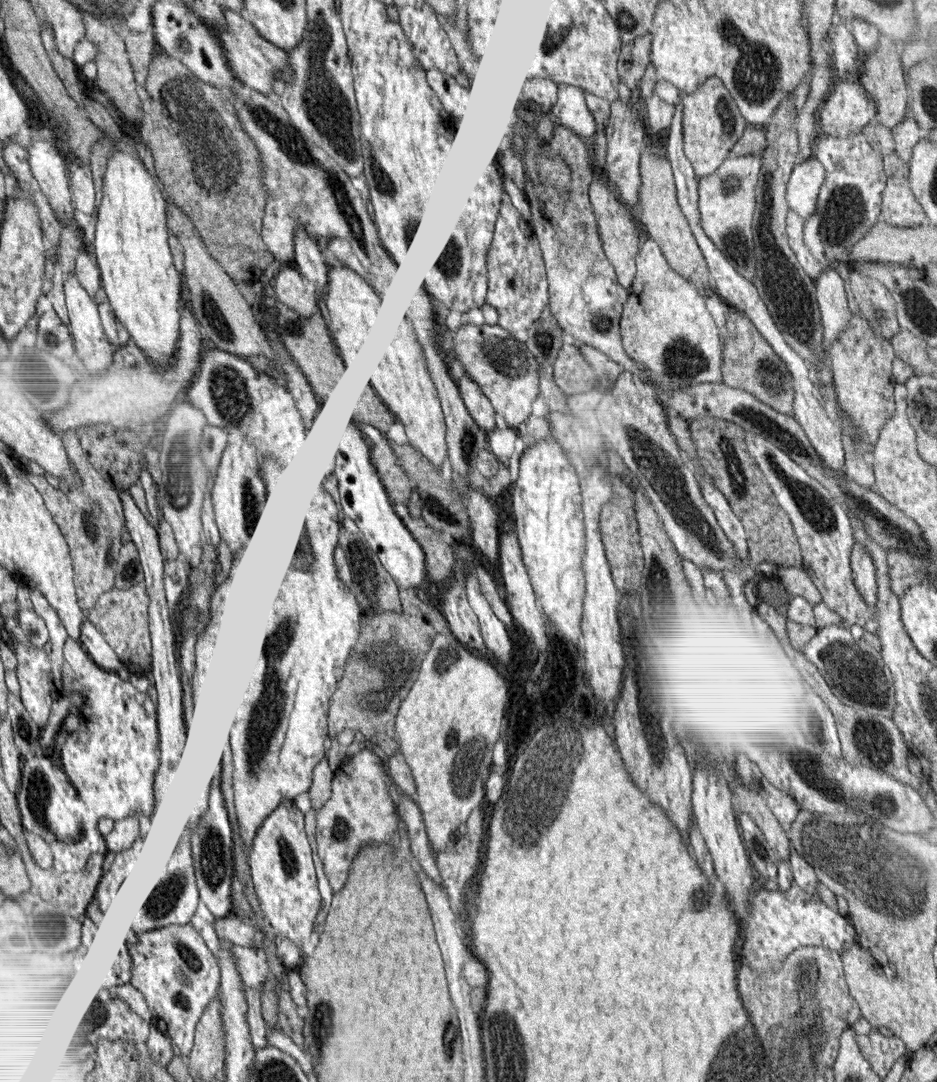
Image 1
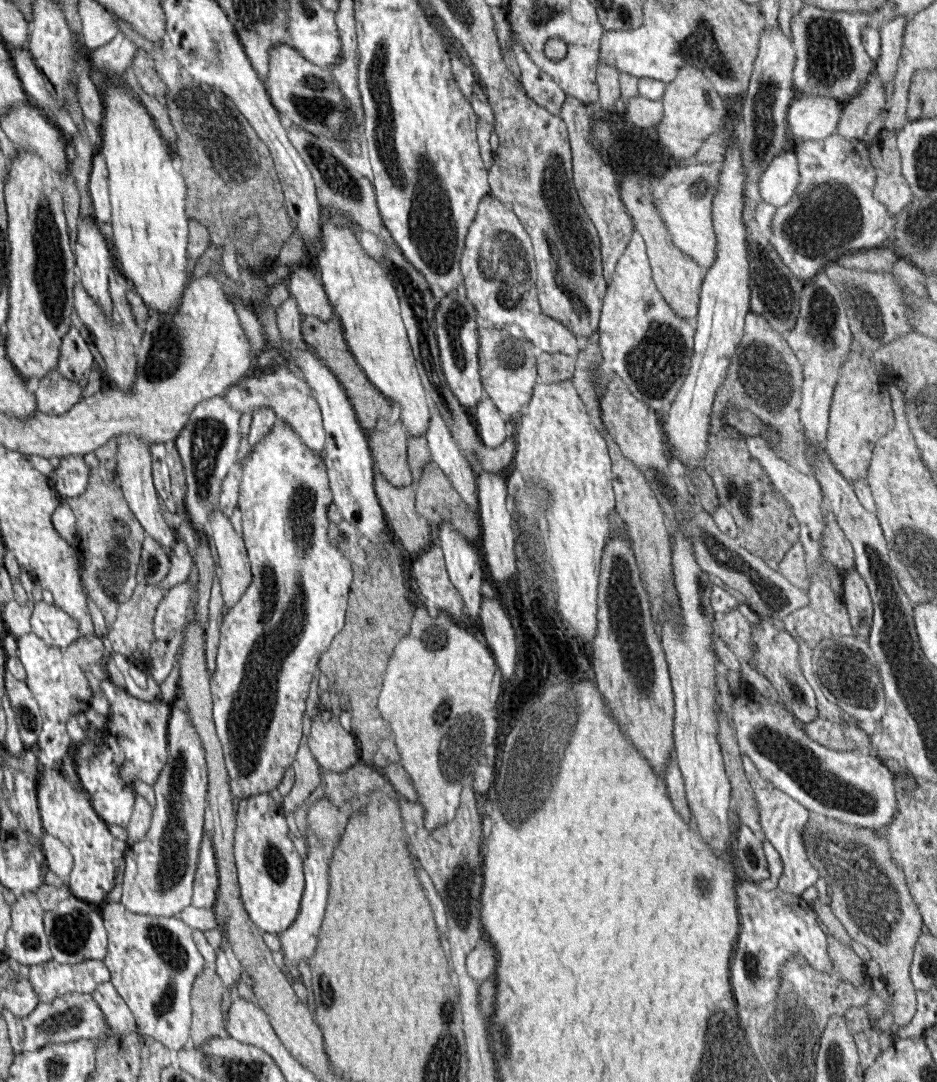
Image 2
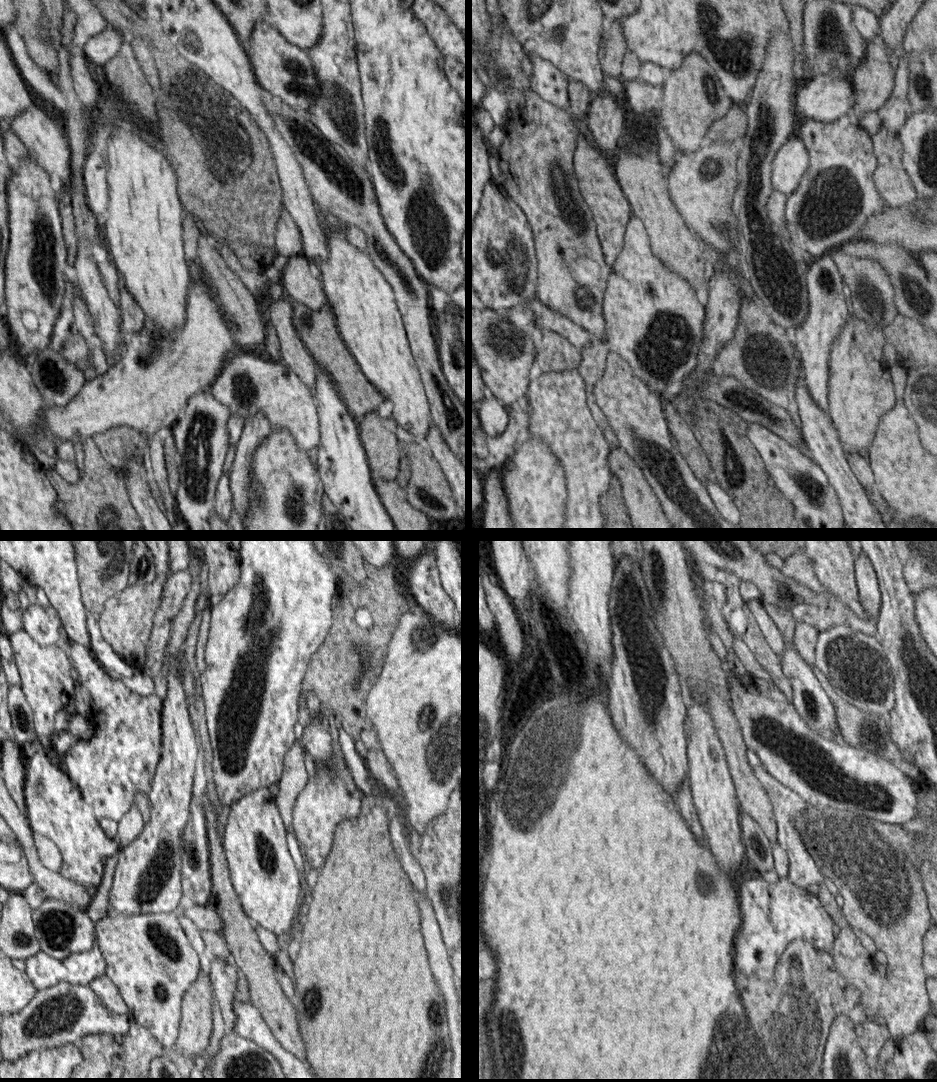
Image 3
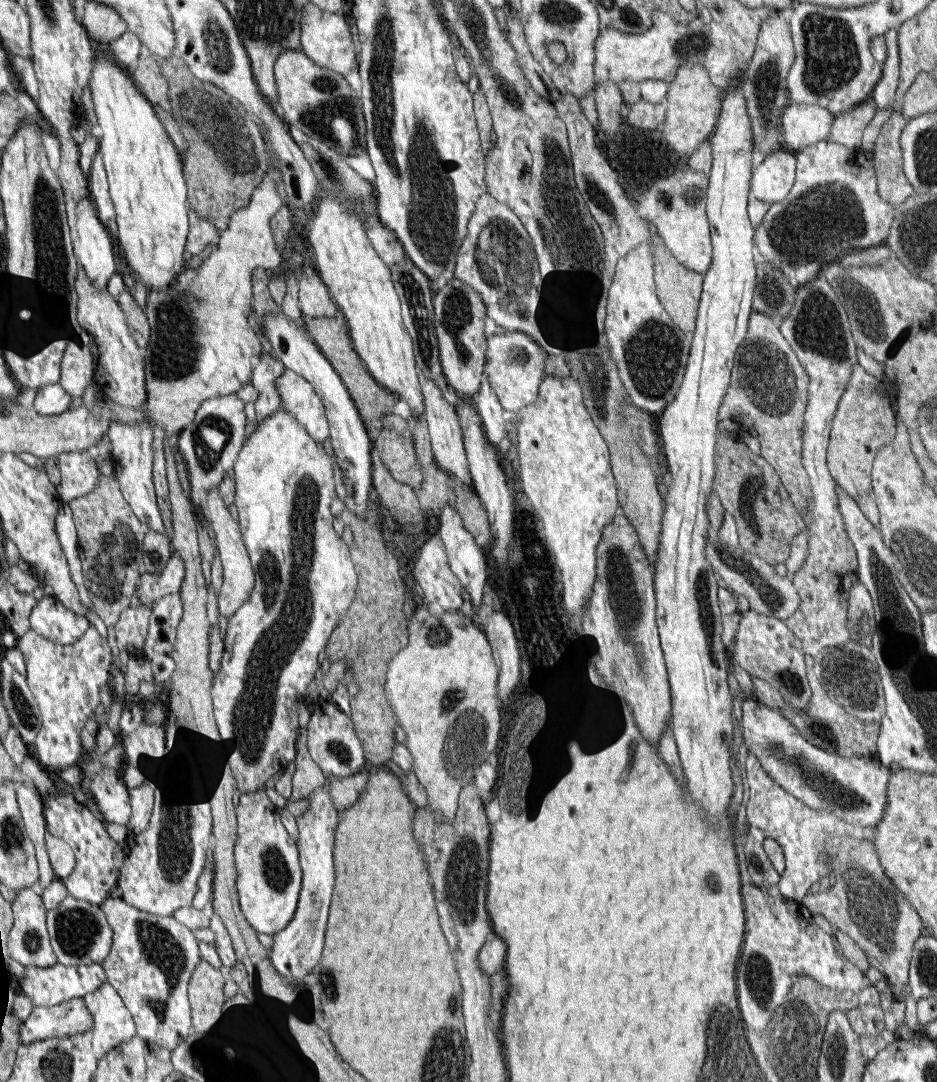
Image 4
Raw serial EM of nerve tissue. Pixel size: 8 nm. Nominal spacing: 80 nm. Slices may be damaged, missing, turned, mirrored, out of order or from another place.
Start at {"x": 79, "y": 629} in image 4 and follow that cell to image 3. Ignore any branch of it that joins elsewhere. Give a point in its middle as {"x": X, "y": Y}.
{"x": 44, "y": 624}

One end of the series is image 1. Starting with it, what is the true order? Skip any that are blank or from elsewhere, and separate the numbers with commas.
1, 3, 2, 4

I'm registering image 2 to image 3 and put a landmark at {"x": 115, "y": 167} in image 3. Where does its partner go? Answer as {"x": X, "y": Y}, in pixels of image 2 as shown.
{"x": 119, "y": 178}

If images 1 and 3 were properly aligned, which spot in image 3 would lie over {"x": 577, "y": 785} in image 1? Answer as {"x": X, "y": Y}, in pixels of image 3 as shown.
{"x": 574, "y": 775}

